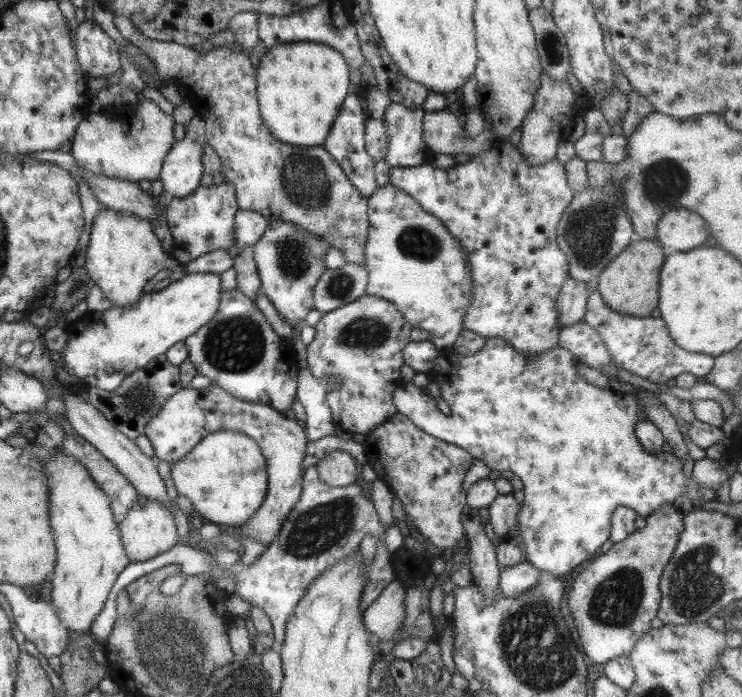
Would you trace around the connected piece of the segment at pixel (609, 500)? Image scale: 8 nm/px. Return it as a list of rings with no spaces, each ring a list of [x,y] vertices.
[[[487,338],[483,346],[470,355],[462,355],[450,348],[438,350],[435,357],[434,365],[425,372],[429,382],[435,382],[439,391],[440,399],[449,407],[449,414],[445,416],[437,407],[433,397],[423,393],[421,388],[415,388],[410,382],[401,383],[392,393],[391,400],[395,406],[396,412],[407,417],[419,430],[425,434],[431,435],[447,444],[458,446],[466,450],[474,459],[481,459],[490,470],[511,470],[522,486],[523,504],[519,507],[516,518],[516,528],[518,528],[519,536],[523,537],[523,548],[525,548],[525,557],[527,563],[531,564],[537,571],[547,572],[554,578],[560,578],[563,574],[567,574],[571,569],[579,566],[585,560],[592,560],[597,549],[608,539],[610,532],[610,518],[613,511],[618,506],[625,506],[631,509],[637,516],[646,517],[654,510],[657,510],[663,504],[672,504],[677,496],[685,496],[691,501],[691,506],[697,508],[703,503],[703,499],[715,499],[714,490],[707,490],[702,498],[702,494],[698,490],[698,484],[692,479],[683,476],[681,471],[682,462],[668,449],[661,450],[657,453],[647,452],[637,442],[634,433],[634,424],[641,419],[646,419],[643,409],[638,405],[633,394],[616,392],[603,392],[605,388],[595,388],[582,377],[576,369],[576,361],[574,356],[561,347],[550,348],[547,352],[536,354],[536,356],[528,356],[528,354],[519,354],[514,348],[507,345],[501,338]]]

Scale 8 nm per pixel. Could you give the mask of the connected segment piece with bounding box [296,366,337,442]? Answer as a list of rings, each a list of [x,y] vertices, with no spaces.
[[[306,366],[298,369],[296,398],[305,411],[301,425],[309,442],[333,435],[337,427],[327,404],[327,388],[329,386],[317,380]]]

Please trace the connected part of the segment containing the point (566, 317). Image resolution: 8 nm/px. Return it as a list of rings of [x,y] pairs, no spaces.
[[[568,276],[558,292],[555,308],[561,328],[581,322],[585,314],[589,291],[574,278]]]

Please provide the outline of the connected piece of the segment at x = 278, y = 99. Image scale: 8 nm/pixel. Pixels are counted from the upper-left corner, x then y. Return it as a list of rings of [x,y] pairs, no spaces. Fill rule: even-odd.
[[[314,42],[275,43],[259,56],[256,69],[257,103],[260,118],[272,138],[290,145],[322,145],[345,96],[350,92],[349,68],[339,52]]]

